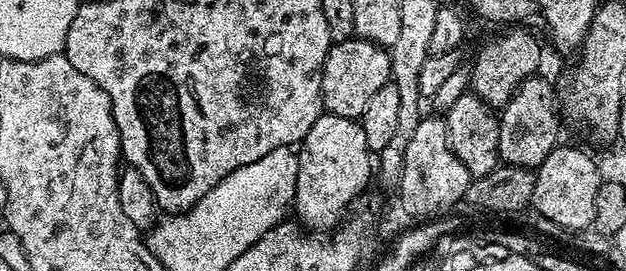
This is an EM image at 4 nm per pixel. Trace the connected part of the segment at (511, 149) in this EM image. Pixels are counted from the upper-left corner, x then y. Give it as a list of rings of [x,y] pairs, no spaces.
[[[533,75],[516,88],[516,94],[502,106],[500,118],[500,134],[498,135],[498,151],[501,162],[505,165],[517,165],[523,169],[533,171],[540,168],[540,164],[550,155],[550,151],[557,148],[560,137],[560,121],[556,118],[556,105],[552,102],[552,85],[541,75]]]

